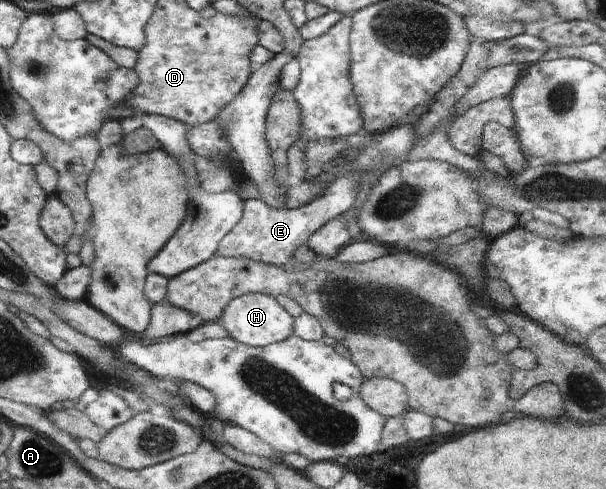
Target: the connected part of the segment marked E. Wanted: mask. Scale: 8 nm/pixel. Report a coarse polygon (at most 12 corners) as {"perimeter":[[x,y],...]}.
{"perimeter":[[360,174],[298,208],[243,202],[214,256],[284,266],[354,205]]}

